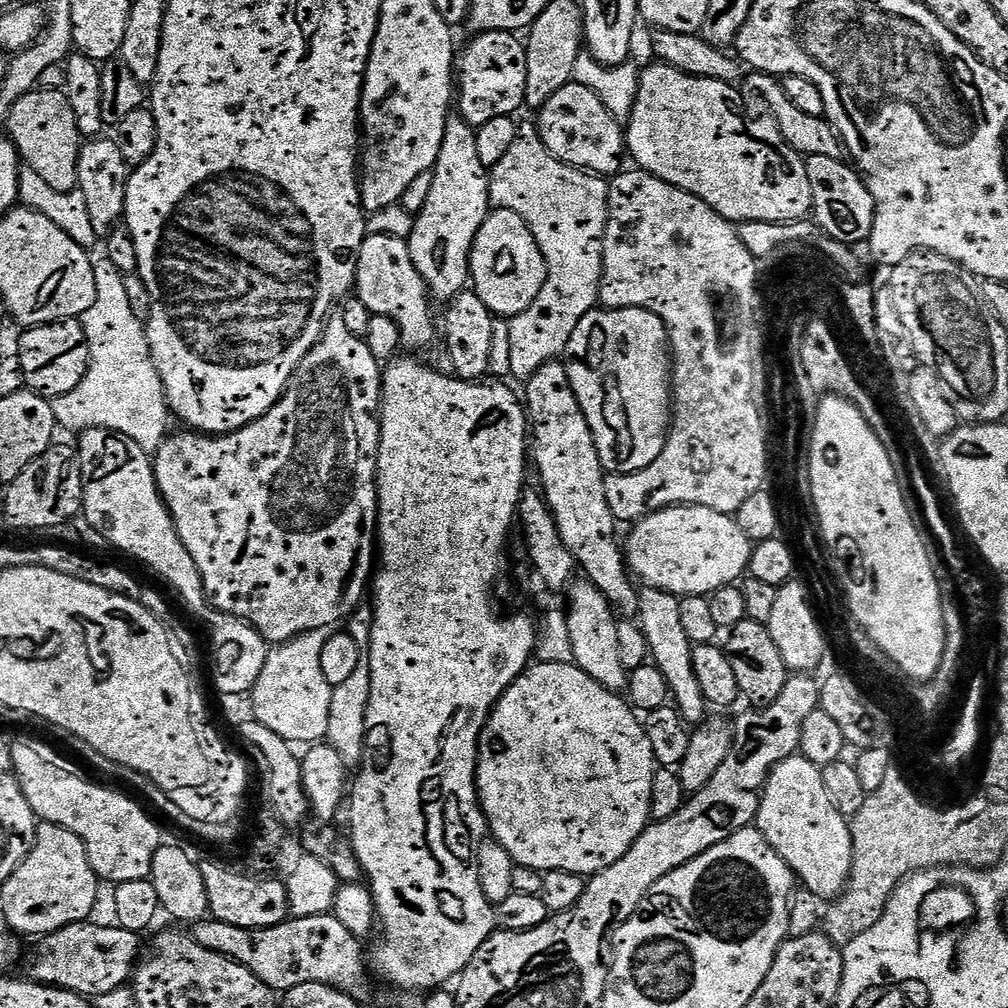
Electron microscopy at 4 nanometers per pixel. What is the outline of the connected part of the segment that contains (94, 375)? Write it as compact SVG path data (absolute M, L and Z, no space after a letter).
M106 258L97 259L92 269L96 297L90 310L86 310L82 317L84 333L88 339L88 369L82 382L78 382L74 390L52 400L54 418L63 431L65 428L68 432L79 434L86 430L105 428L138 442L138 446L142 446L144 452L154 454L162 446L165 436L169 435L170 409L162 386L162 378L150 354L148 329L145 321L139 320L131 310L130 301L126 295L125 273L120 272L118 266L114 266L114 262Z

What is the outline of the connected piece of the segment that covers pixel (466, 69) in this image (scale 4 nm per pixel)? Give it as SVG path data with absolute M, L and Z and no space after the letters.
M482 32L471 38L473 40L465 46L464 53L458 56L458 114L467 124L478 129L493 118L515 117L516 111L525 107L528 49L525 41L514 32Z

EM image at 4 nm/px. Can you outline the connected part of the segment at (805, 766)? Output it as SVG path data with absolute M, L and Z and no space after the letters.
M799 754L786 758L774 766L768 774L764 790L760 793L760 809L754 827L766 838L773 850L790 866L793 877L803 887L825 898L835 898L848 886L848 875L852 869L852 829L849 821L830 802L826 786L822 786L822 774L817 764Z

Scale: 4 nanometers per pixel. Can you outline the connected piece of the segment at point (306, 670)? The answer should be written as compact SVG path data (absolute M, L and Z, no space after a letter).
M318 627L273 647L266 665L252 688L253 719L267 726L288 743L308 746L323 741L329 730L330 698L333 688L323 675L322 651L334 633L333 627Z

